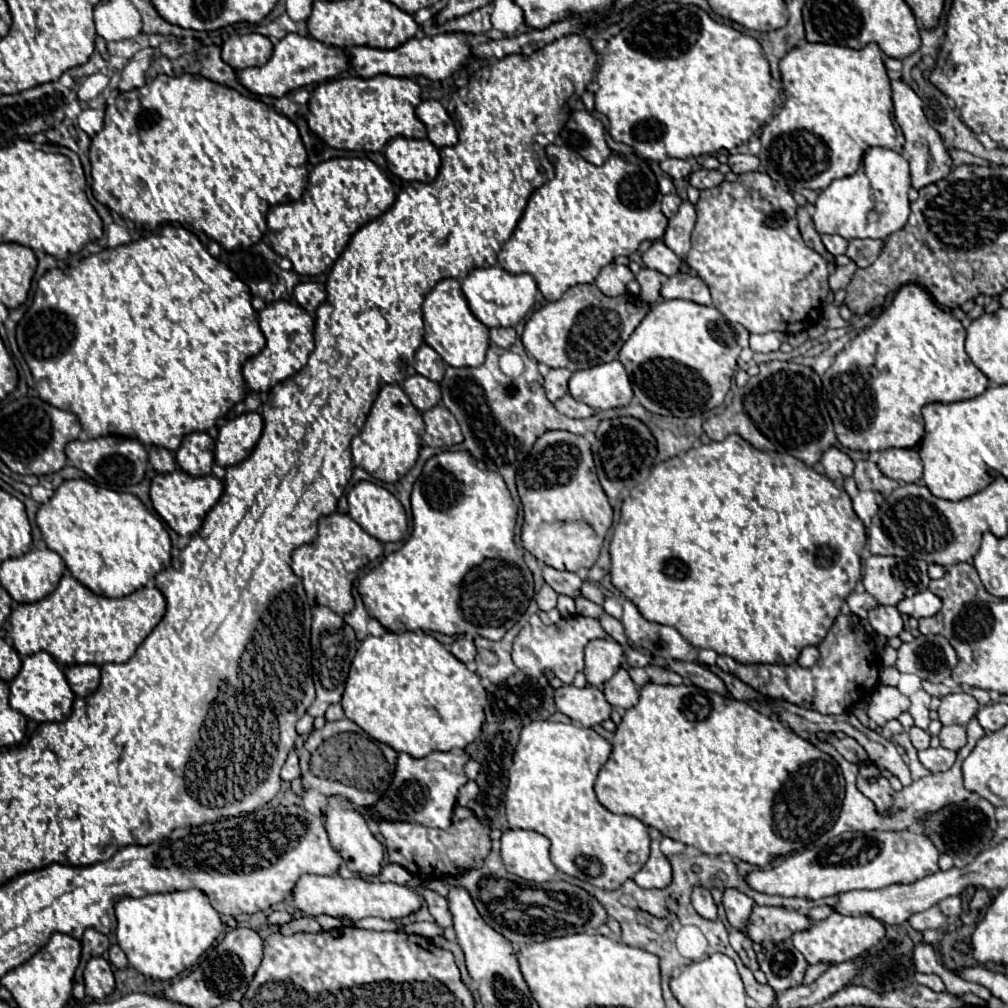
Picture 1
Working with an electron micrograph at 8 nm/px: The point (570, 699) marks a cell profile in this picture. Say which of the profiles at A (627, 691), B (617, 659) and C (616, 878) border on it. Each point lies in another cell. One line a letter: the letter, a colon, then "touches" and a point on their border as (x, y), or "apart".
A: touches (605, 698)
B: touches (595, 686)
C: touches (582, 724)

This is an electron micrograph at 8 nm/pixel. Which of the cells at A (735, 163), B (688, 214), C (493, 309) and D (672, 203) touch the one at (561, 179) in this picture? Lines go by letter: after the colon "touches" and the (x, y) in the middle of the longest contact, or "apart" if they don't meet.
A: apart
B: touches (665, 229)
C: touches (520, 274)
D: touches (661, 209)

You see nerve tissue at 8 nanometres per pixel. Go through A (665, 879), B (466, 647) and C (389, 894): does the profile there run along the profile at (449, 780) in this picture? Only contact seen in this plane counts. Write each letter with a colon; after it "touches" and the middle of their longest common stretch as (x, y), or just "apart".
A: apart
B: apart
C: apart

